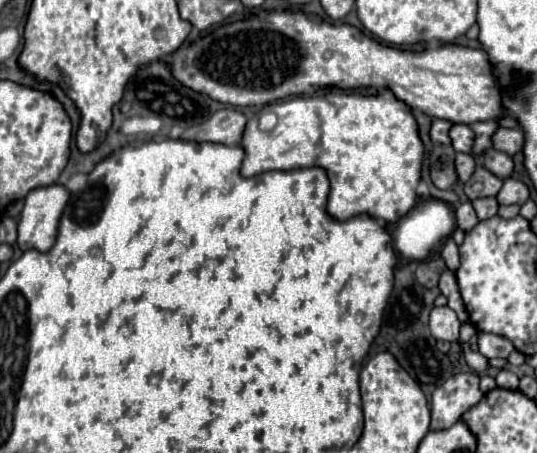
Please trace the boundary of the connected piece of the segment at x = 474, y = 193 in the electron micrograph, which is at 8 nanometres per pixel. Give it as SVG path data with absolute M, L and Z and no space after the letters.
M476 165L474 175L464 183L464 193L466 197L478 199L478 197L494 197L502 187L502 179L492 175L488 169L484 169L482 165Z

